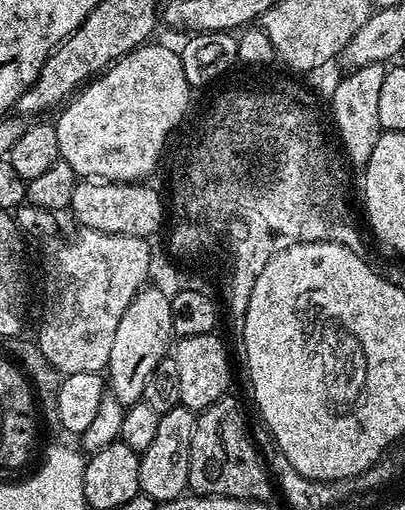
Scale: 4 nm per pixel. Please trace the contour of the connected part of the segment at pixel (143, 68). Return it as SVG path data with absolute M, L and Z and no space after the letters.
M148 41L115 60L58 112L59 119L56 118L54 124L59 158L75 170L76 176L90 177L95 181L129 183L147 177L143 175L149 174L158 165L159 154L167 143L167 134L182 121L191 103L193 89L187 84L179 51L155 42Z

